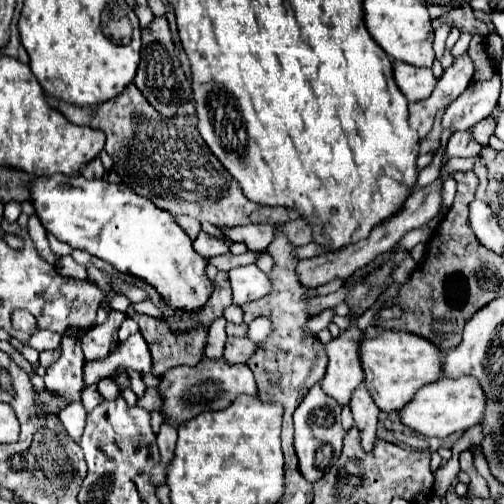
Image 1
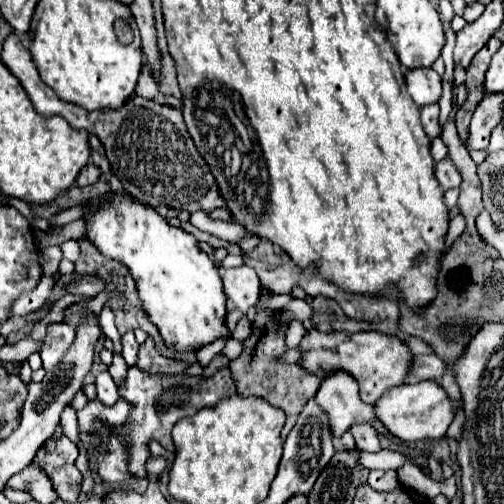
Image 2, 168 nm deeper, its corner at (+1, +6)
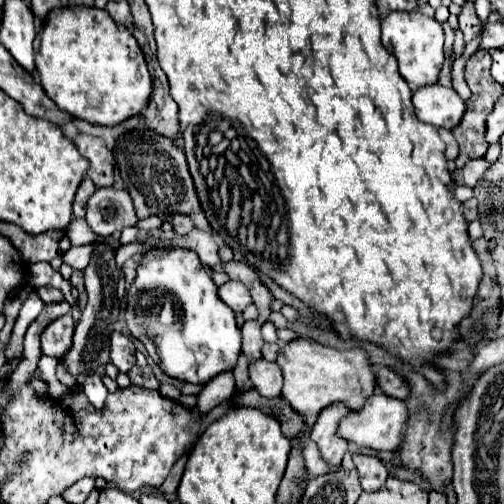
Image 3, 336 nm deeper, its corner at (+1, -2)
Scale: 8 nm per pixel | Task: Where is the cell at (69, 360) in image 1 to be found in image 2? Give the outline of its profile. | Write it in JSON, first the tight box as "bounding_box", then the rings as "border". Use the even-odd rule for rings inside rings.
{"bounding_box":[41,322,75,372],"border":[[[67,322],[49,326],[45,344],[41,348],[43,366],[47,372],[57,368],[57,362],[61,360],[61,356],[65,356],[65,352],[69,350],[69,344],[73,344],[73,340],[75,340],[75,330]]]}

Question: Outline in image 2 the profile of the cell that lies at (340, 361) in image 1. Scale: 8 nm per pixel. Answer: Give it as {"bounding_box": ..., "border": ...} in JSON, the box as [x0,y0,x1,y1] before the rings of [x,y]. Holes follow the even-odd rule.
{"bounding_box":[315,372,375,436],"border":[[[333,372],[321,382],[315,400],[329,414],[333,436],[341,436],[355,422],[375,422],[373,406],[359,398],[357,382],[347,372]]]}

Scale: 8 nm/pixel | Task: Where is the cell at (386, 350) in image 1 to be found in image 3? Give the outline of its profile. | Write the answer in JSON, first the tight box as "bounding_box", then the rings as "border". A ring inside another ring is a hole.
{"bounding_box":[275,338,375,430],"border":[[[295,338],[279,348],[279,356],[275,362],[285,378],[281,396],[289,402],[289,406],[297,414],[303,416],[307,430],[311,430],[323,408],[335,402],[343,402],[347,408],[357,410],[375,390],[375,376],[371,372],[365,352],[361,350],[351,350],[347,354],[347,352],[337,352],[335,348],[321,346],[311,338]],[[349,358],[353,358],[353,362],[349,362]]]}

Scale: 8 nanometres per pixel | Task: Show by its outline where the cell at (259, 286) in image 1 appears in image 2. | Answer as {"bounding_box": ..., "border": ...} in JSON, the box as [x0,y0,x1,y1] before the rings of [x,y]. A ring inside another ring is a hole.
{"bounding_box":[221,264,261,312],"border":[[[247,264],[229,270],[223,268],[221,278],[225,294],[235,304],[237,310],[247,312],[259,300],[261,280],[257,280],[257,272],[253,272],[253,268],[249,268]]]}

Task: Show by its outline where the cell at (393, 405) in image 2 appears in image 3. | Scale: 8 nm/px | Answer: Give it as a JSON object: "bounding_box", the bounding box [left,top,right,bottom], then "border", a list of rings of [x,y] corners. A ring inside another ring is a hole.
{"bounding_box":[337,392,409,452],"border":[[[375,392],[365,400],[363,408],[351,410],[347,416],[341,418],[337,434],[343,440],[357,444],[357,446],[363,446],[363,448],[371,448],[377,452],[383,452],[383,450],[395,452],[395,448],[401,446],[403,432],[407,430],[407,418],[409,418],[409,412],[407,412],[407,406],[403,400],[395,400],[391,396]]]}

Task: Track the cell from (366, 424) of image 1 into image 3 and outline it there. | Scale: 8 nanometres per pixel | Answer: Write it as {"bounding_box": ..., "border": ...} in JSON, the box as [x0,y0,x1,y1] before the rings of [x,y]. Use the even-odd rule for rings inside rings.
{"bounding_box":[353,454,387,492],"border":[[[353,454],[353,464],[359,472],[359,482],[365,492],[377,492],[387,480],[385,464],[375,456]]]}

